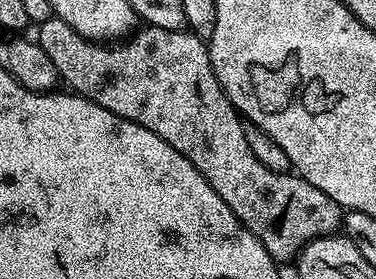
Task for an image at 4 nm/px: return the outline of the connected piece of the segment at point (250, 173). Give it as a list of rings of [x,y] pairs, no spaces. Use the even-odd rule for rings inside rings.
[[[54,16],[51,19],[47,19],[47,23],[36,26],[35,32],[37,32],[35,34],[37,45],[43,47],[43,51],[47,51],[47,56],[51,58],[51,63],[55,63],[55,71],[58,78],[64,84],[66,81],[69,84],[66,86],[72,92],[76,93],[78,97],[86,97],[88,101],[99,103],[99,107],[107,107],[107,111],[111,111],[117,117],[127,119],[131,123],[139,123],[139,127],[147,127],[147,131],[155,131],[155,135],[159,135],[159,139],[163,139],[163,143],[175,147],[175,151],[179,151],[179,155],[183,155],[183,159],[190,161],[199,171],[199,175],[203,175],[203,179],[207,179],[207,183],[211,183],[215,195],[219,195],[219,199],[223,199],[223,203],[227,203],[227,207],[231,207],[234,215],[241,220],[241,224],[246,225],[255,234],[259,239],[259,243],[263,243],[263,247],[273,256],[274,261],[278,263],[292,262],[300,254],[301,250],[305,246],[310,245],[312,241],[320,237],[328,237],[336,234],[342,228],[343,210],[341,206],[335,203],[335,199],[323,195],[323,191],[319,191],[319,187],[311,187],[311,183],[307,183],[307,179],[297,176],[296,173],[292,171],[288,173],[276,173],[275,171],[271,171],[271,167],[263,167],[263,163],[259,163],[259,159],[255,159],[255,154],[251,152],[251,147],[247,147],[247,135],[245,134],[243,118],[238,113],[237,108],[227,99],[227,95],[223,91],[223,87],[211,67],[209,46],[202,38],[197,37],[194,33],[180,29],[145,27],[140,31],[134,32],[124,43],[117,43],[112,47],[106,47],[104,44],[96,41],[89,41],[83,35],[79,35],[79,31],[75,31],[67,23],[63,23],[63,19]]]

